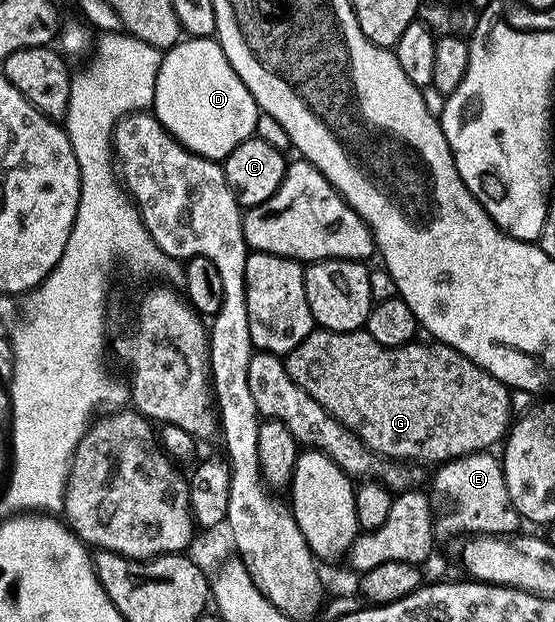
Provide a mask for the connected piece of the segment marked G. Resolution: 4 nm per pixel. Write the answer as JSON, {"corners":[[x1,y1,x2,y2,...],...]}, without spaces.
{"corners":[[314,329,288,356,290,377,326,413,357,432,362,442,379,455,393,461,439,465,477,451,488,451,507,436,514,422,512,391,486,369,474,365,470,357,444,343,413,341,404,347,378,345,367,329,326,331]]}

